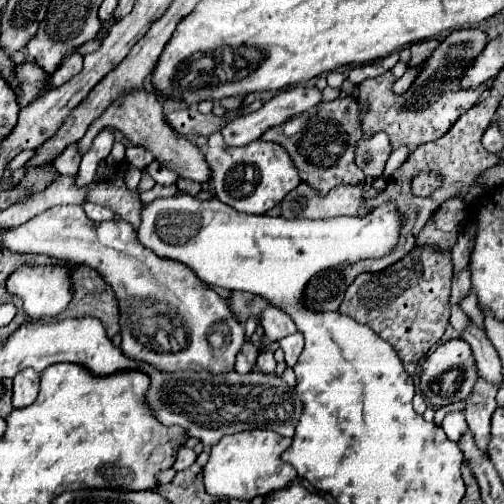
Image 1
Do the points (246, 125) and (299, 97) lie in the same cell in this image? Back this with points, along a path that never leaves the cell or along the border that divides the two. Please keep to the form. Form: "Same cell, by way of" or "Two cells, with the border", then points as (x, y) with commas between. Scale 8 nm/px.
Same cell, by way of (295, 96)

